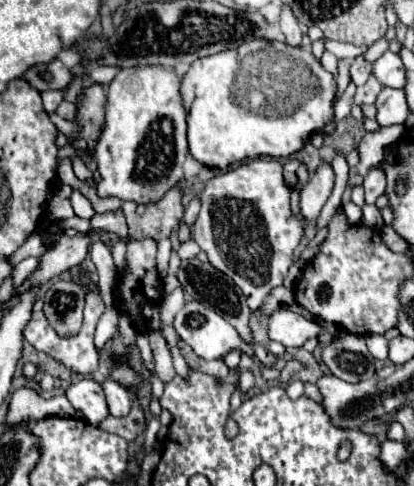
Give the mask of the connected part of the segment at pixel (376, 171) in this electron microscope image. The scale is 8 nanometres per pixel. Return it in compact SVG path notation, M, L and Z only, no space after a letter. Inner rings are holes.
M373 167L369 171L369 175L365 177L365 181L363 181L363 187L365 187L365 203L375 203L375 199L385 193L385 185L387 185L385 171L379 169L379 167Z

